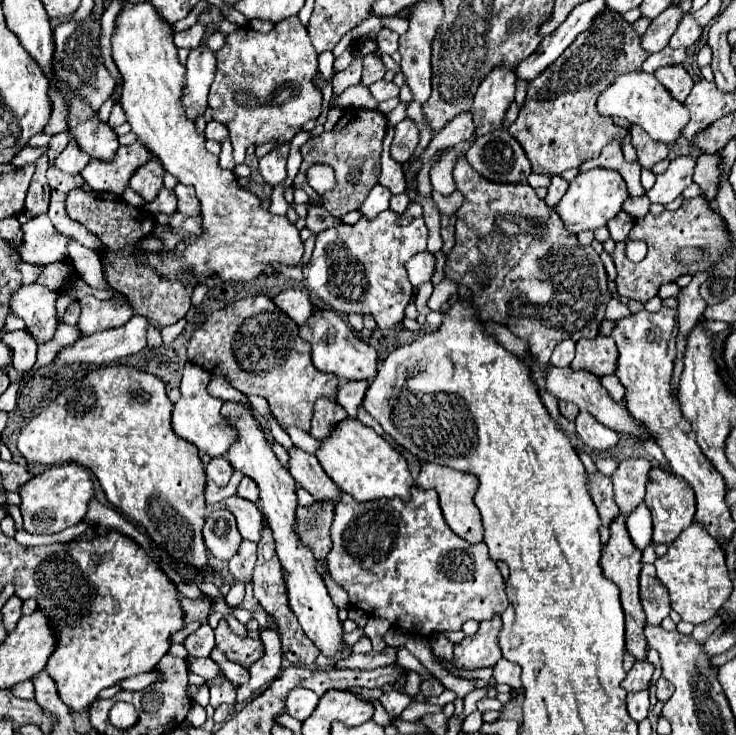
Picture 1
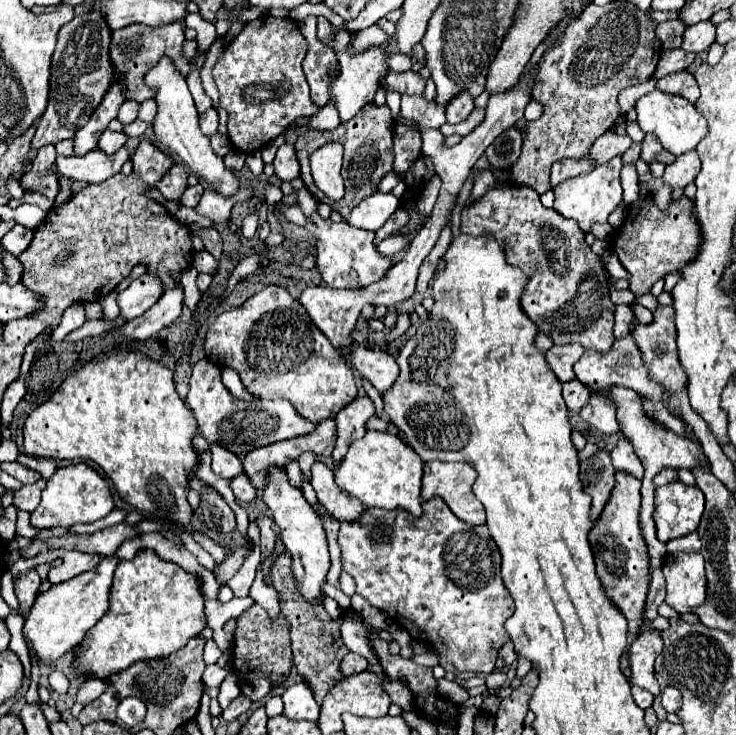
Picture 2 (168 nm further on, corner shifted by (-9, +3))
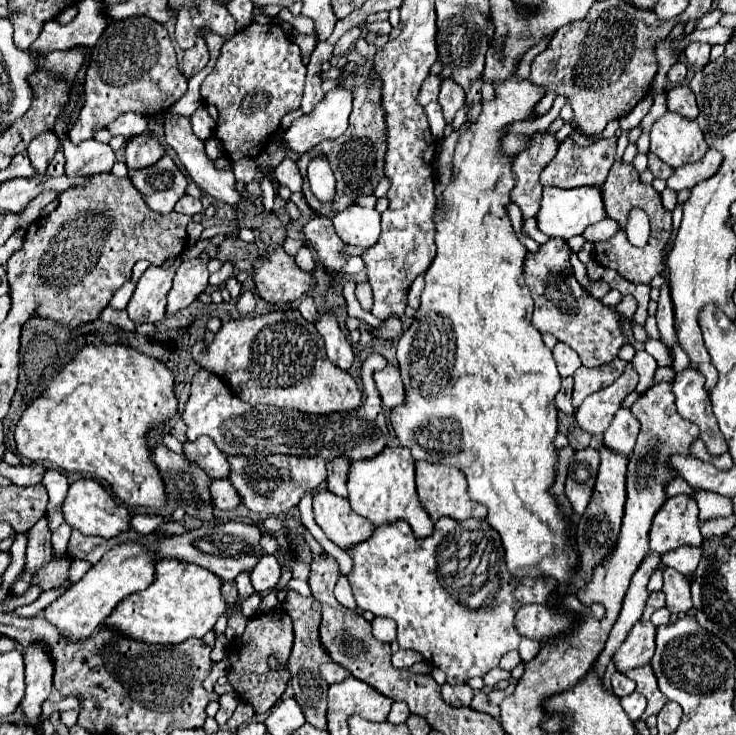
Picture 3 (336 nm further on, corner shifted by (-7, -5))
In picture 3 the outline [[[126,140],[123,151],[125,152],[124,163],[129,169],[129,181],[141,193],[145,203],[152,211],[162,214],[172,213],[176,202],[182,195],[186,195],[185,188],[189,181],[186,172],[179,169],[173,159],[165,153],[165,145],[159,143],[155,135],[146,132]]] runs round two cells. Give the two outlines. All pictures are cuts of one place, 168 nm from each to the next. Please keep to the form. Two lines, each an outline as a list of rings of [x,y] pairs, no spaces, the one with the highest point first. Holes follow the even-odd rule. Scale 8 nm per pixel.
[[[149,132],[126,139],[124,163],[129,170],[148,168],[163,157],[165,145]]]
[[[167,153],[148,168],[129,170],[128,178],[149,208],[162,214],[173,212],[189,181]]]

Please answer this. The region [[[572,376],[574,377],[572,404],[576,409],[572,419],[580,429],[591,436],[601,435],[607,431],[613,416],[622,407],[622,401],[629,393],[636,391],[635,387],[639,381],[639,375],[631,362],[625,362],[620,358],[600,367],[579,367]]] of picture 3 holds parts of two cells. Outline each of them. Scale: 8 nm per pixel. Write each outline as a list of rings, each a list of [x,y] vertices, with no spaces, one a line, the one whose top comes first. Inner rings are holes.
[[[616,358],[610,361],[609,364],[601,365],[600,367],[579,367],[572,375],[574,377],[572,392],[574,409],[577,410],[585,397],[588,397],[591,393],[596,393],[596,391],[613,384],[621,376],[623,369],[626,369],[626,365],[628,365],[628,362]]]
[[[628,362],[626,369],[623,369],[623,373],[613,384],[585,397],[572,419],[580,429],[591,436],[605,433],[613,416],[622,407],[622,401],[629,393],[636,391],[638,381],[637,371],[633,369],[631,362]]]

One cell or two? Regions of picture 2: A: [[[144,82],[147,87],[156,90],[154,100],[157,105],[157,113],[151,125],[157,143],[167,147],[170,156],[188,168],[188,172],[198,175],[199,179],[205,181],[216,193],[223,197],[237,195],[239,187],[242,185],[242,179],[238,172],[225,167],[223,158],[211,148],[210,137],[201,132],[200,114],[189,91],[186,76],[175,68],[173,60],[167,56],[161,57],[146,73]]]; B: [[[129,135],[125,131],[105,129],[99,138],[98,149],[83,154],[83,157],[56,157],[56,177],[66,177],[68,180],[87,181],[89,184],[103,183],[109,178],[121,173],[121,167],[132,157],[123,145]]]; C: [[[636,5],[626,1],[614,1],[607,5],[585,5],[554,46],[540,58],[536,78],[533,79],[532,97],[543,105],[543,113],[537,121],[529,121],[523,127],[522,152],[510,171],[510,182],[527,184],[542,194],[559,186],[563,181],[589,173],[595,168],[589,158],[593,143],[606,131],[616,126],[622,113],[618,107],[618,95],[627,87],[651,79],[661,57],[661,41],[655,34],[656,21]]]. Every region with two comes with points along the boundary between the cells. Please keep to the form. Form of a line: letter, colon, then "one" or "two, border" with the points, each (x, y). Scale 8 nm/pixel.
A: one
B: two, border (123, 147), (121, 146), (112, 153), (98, 148)
C: two, border (587, 156), (579, 158), (568, 157), (557, 160), (550, 167), (549, 183), (552, 187)

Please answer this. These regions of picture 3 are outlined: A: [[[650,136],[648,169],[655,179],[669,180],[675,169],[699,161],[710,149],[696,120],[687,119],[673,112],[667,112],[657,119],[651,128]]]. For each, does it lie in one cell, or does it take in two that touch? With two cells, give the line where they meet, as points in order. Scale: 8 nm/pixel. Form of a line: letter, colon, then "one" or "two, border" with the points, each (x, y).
A: two, border (650, 152), (656, 154), (673, 170)

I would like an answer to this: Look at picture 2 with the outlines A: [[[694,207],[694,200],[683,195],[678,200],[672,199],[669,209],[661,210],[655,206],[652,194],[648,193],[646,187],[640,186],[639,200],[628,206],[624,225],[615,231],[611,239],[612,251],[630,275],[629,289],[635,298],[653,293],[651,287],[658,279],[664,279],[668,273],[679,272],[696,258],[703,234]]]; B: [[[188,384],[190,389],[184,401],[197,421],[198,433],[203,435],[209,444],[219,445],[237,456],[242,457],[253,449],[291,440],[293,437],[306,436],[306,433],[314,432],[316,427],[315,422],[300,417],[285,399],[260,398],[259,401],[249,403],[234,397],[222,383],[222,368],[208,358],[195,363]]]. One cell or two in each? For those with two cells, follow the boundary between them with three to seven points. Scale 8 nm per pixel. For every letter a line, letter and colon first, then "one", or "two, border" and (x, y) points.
A: one
B: one

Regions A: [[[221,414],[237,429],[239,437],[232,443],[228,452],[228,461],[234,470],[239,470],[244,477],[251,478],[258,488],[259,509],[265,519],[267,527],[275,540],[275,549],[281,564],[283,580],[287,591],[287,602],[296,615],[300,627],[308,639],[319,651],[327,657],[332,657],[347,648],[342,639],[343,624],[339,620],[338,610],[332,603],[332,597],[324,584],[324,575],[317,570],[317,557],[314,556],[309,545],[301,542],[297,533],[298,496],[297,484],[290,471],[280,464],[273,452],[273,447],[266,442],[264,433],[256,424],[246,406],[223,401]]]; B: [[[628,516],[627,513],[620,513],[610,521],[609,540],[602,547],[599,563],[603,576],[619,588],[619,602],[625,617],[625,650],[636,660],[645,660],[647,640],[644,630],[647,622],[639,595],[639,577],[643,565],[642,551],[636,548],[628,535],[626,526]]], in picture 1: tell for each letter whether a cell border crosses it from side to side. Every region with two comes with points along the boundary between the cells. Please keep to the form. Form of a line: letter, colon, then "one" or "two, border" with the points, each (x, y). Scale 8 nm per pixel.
A: one
B: one

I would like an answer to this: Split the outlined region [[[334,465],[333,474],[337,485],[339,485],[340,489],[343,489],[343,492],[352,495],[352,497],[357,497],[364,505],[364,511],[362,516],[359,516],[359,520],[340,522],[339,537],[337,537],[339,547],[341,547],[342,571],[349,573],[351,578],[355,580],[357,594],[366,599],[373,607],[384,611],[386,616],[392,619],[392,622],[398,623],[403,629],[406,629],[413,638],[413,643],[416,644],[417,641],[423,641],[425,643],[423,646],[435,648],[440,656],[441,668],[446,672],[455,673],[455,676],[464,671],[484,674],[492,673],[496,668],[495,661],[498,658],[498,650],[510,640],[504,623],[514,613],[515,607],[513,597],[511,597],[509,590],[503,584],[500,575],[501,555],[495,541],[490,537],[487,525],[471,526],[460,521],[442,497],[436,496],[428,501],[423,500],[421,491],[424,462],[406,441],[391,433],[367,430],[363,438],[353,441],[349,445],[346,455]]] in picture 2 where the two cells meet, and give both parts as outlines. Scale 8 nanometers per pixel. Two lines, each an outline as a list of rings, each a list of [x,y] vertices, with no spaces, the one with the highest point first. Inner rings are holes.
[[[367,430],[363,438],[349,445],[346,455],[334,464],[335,482],[343,492],[357,497],[364,508],[390,510],[403,508],[411,516],[422,515],[422,479],[424,462],[406,441],[388,432]]]
[[[433,497],[432,499],[422,501],[422,515],[418,518],[411,516],[411,513],[405,511],[403,508],[395,508],[390,510],[380,509],[380,507],[364,508],[362,516],[359,516],[359,520],[355,521],[341,521],[339,527],[339,537],[337,541],[341,550],[341,560],[343,563],[342,571],[349,573],[351,578],[355,580],[356,592],[361,595],[368,603],[377,607],[381,611],[384,611],[388,618],[392,619],[392,622],[398,623],[403,629],[409,632],[409,635],[413,638],[413,643],[417,641],[423,641],[423,646],[432,646],[439,653],[440,665],[446,672],[459,673],[474,672],[474,673],[492,673],[496,668],[495,661],[498,658],[498,650],[510,640],[507,630],[505,630],[504,623],[510,617],[515,610],[514,600],[509,594],[509,590],[503,584],[502,577],[500,575],[501,555],[499,548],[495,541],[491,539],[488,527],[484,525],[471,526],[467,523],[460,521],[455,514],[448,507],[442,497]]]

